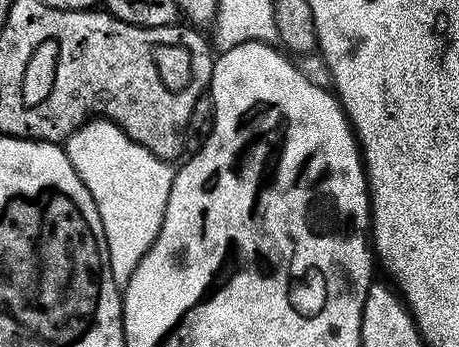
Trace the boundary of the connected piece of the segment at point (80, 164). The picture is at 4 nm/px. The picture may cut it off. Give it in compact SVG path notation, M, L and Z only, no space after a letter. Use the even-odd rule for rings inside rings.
M124 130L114 133L118 135L82 134L75 133L66 138L65 153L96 201L104 225L109 266L132 269L140 265L144 253L150 251L160 233L175 168L167 160L153 155L144 145L132 141Z

